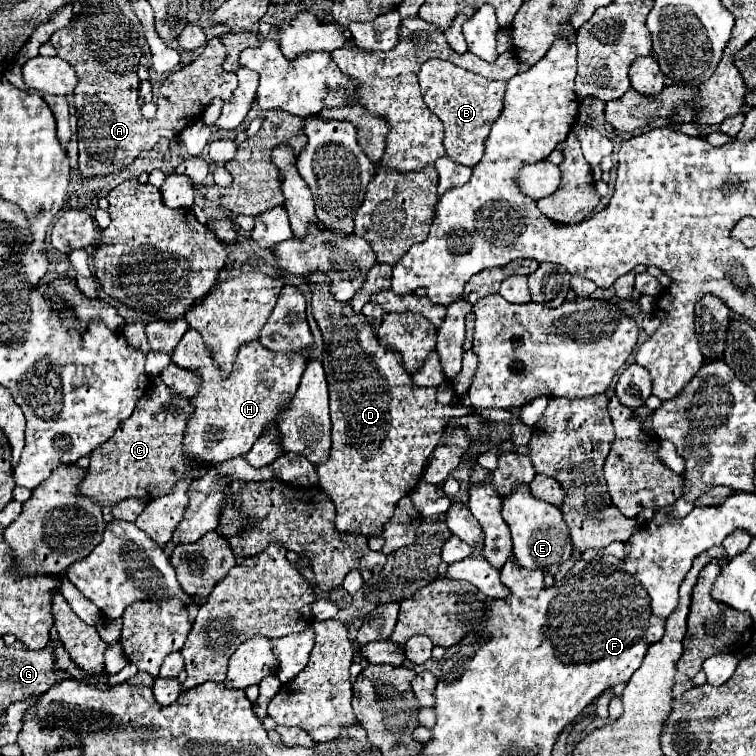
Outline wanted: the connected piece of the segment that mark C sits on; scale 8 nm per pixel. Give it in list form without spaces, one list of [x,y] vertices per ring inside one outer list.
[[[160,377],[152,379],[154,383],[146,389],[146,393],[136,403],[136,409],[120,429],[90,455],[90,467],[78,487],[80,495],[88,499],[96,499],[106,521],[112,521],[112,505],[122,499],[136,497],[144,501],[152,501],[172,491],[176,481],[188,473],[188,461],[184,461],[184,427],[188,417],[192,415],[190,399],[184,399],[168,385],[160,381]]]

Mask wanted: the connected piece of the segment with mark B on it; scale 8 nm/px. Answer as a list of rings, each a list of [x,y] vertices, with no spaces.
[[[442,59],[426,61],[418,71],[418,81],[426,105],[434,115],[438,115],[438,119],[446,127],[446,137],[444,137],[446,155],[456,163],[474,167],[482,159],[484,141],[490,133],[492,123],[502,111],[506,83],[484,79],[476,73],[460,69],[450,61]]]

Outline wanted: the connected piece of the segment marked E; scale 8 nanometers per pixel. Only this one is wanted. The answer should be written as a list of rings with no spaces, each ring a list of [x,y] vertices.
[[[516,485],[512,493],[502,499],[502,517],[512,531],[512,543],[514,543],[512,553],[518,565],[526,569],[540,569],[548,575],[556,575],[560,567],[570,559],[572,541],[560,509],[546,501],[534,499],[530,495],[528,485]]]

